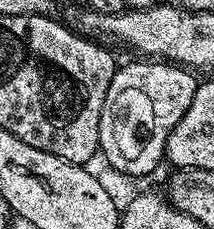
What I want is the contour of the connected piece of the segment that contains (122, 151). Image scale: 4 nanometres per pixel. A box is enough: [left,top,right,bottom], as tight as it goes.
[99,60,198,178]

